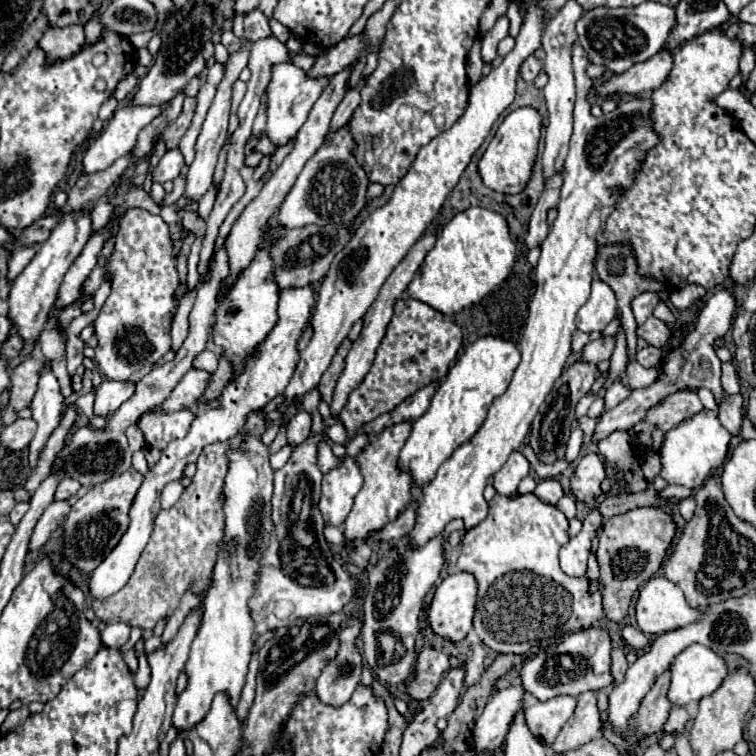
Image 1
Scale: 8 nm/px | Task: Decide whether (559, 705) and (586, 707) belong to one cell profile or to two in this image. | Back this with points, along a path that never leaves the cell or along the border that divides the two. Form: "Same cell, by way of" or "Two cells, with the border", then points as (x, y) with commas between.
Two cells, with the border (549, 749), (558, 737), (564, 724), (575, 712), (577, 697)

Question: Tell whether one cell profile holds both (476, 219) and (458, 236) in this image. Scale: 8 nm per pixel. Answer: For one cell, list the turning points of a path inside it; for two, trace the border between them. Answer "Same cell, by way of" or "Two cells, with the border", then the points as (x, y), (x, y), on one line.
Same cell, by way of (461, 227)

